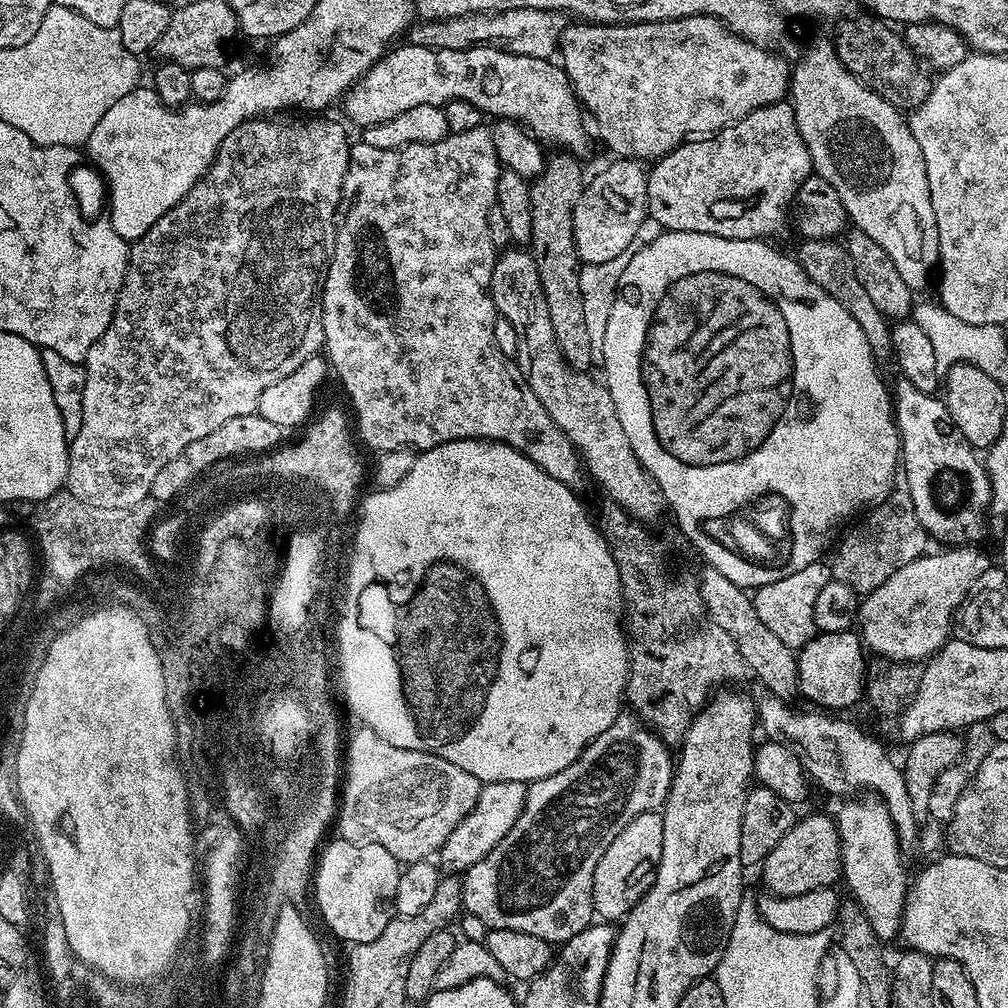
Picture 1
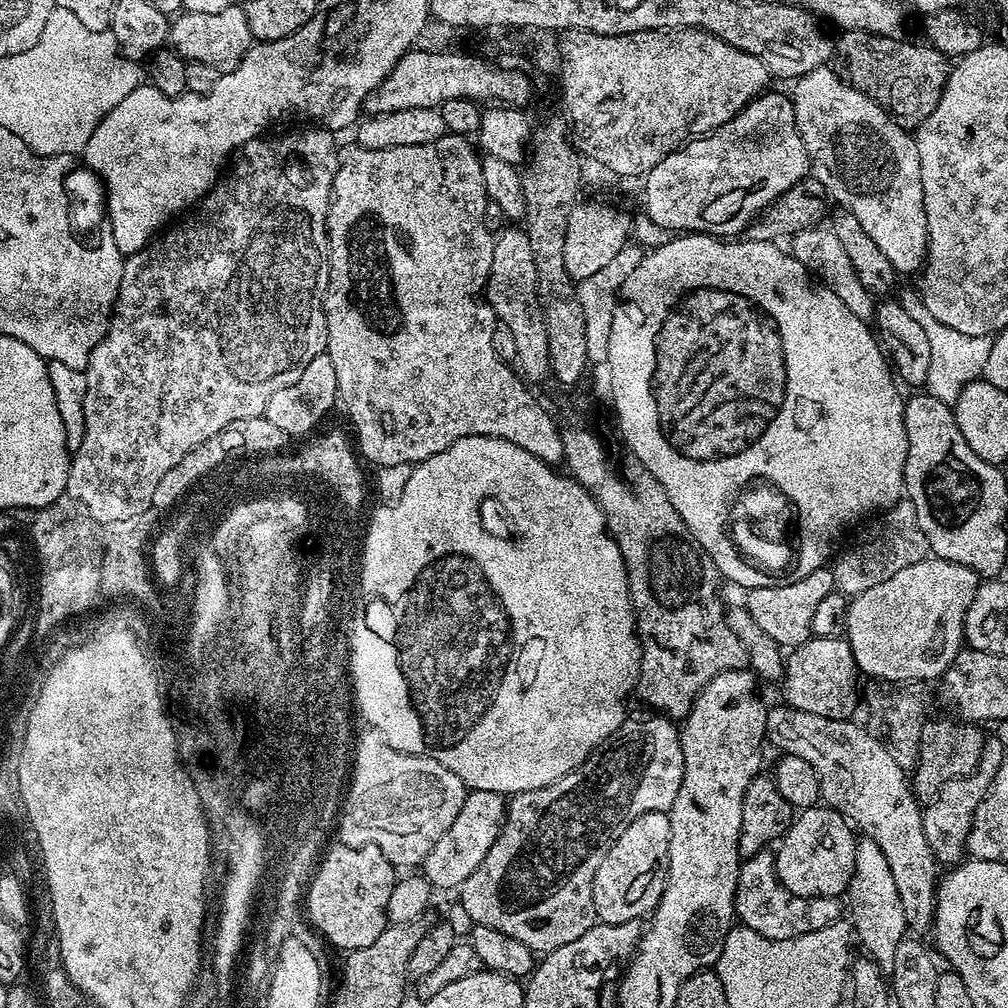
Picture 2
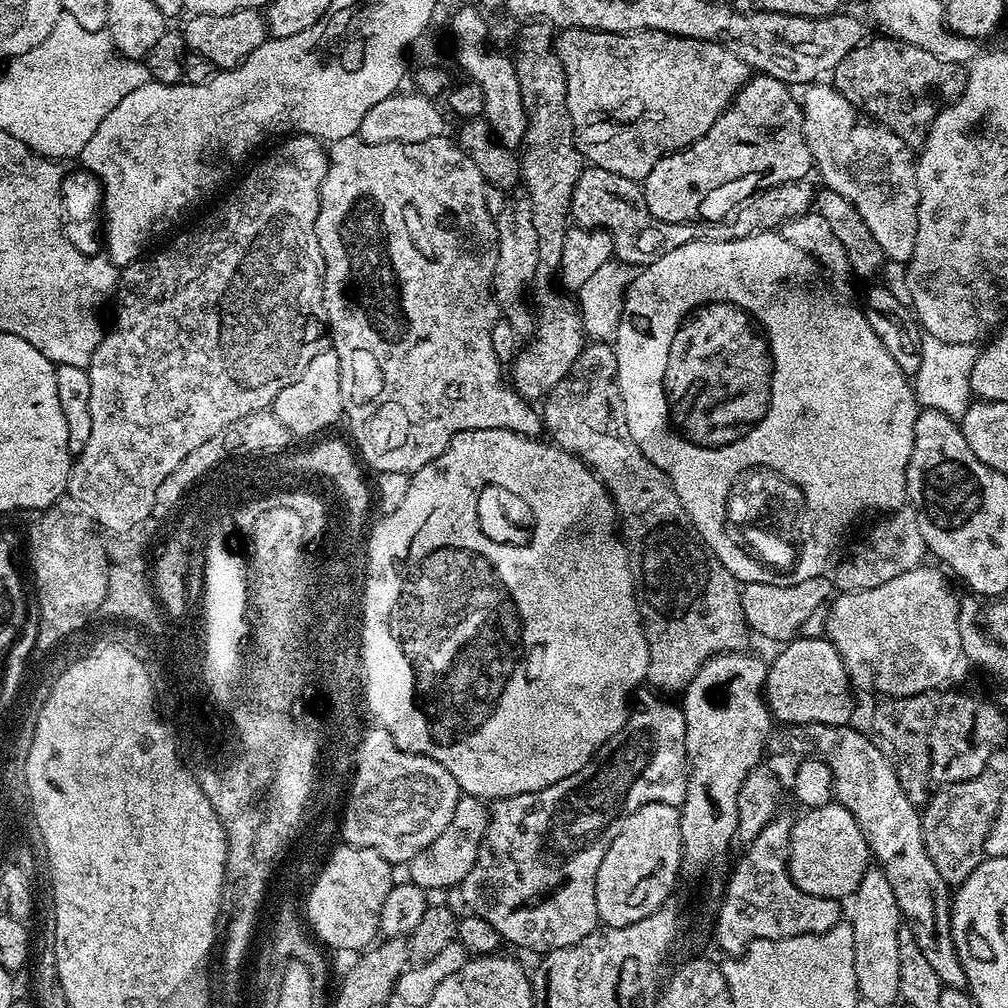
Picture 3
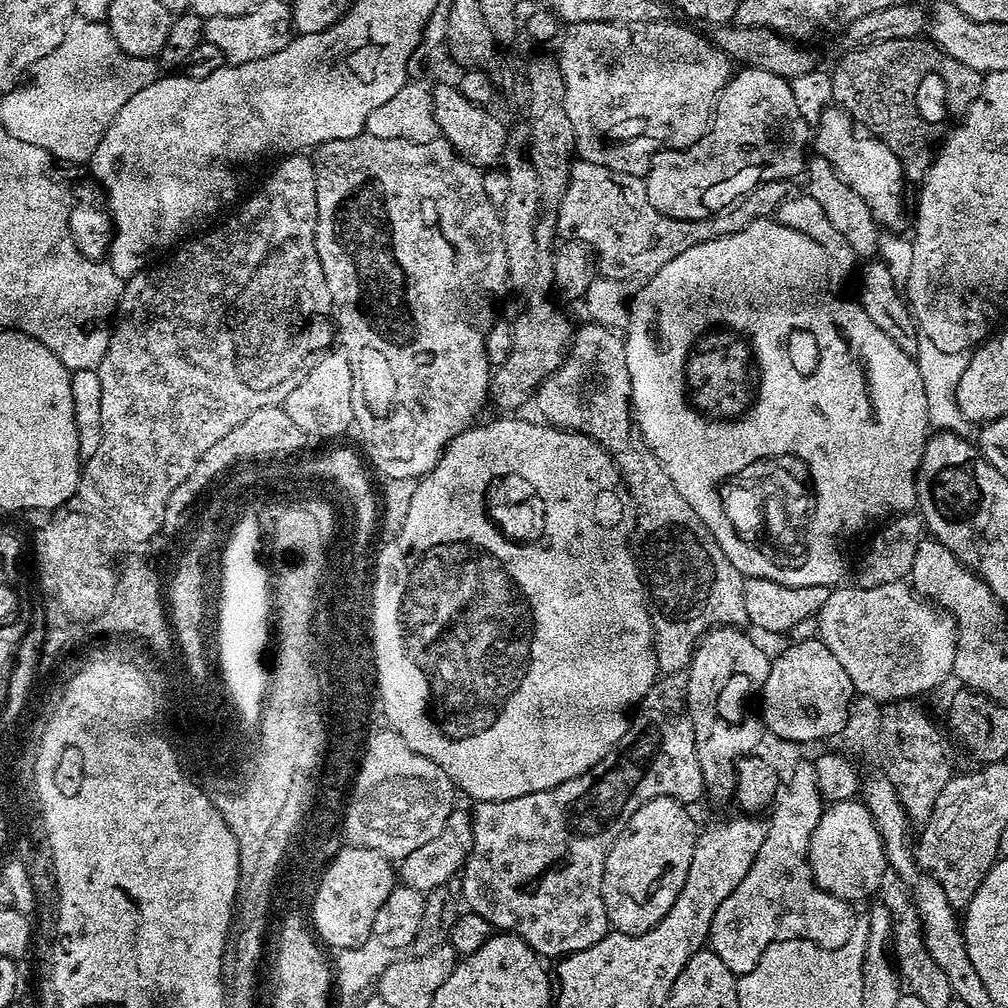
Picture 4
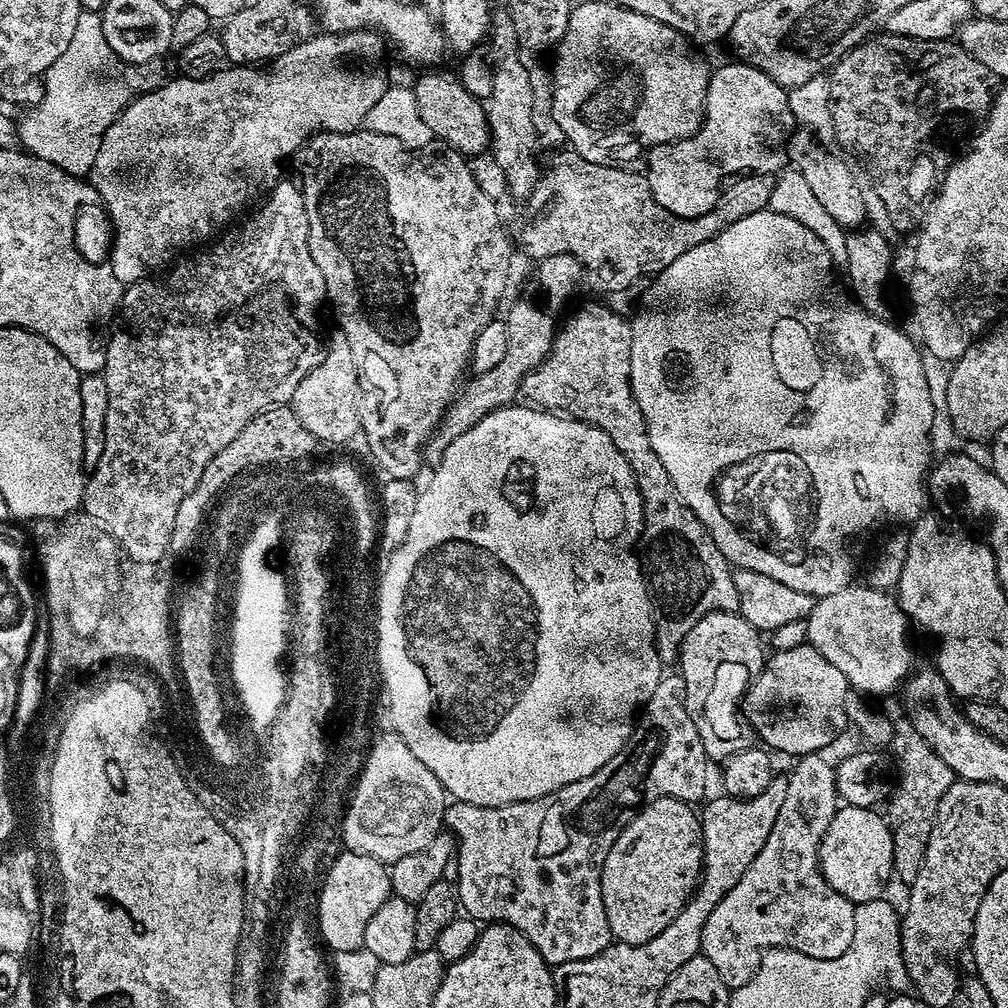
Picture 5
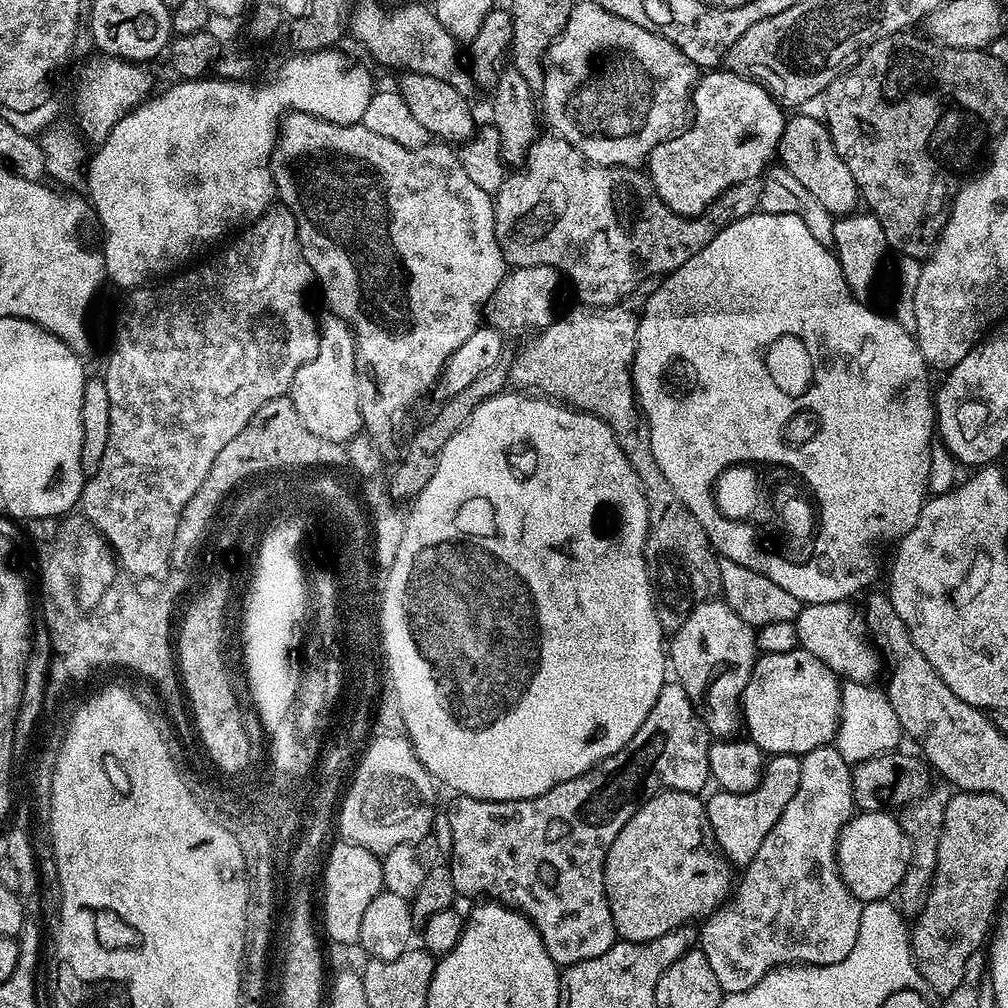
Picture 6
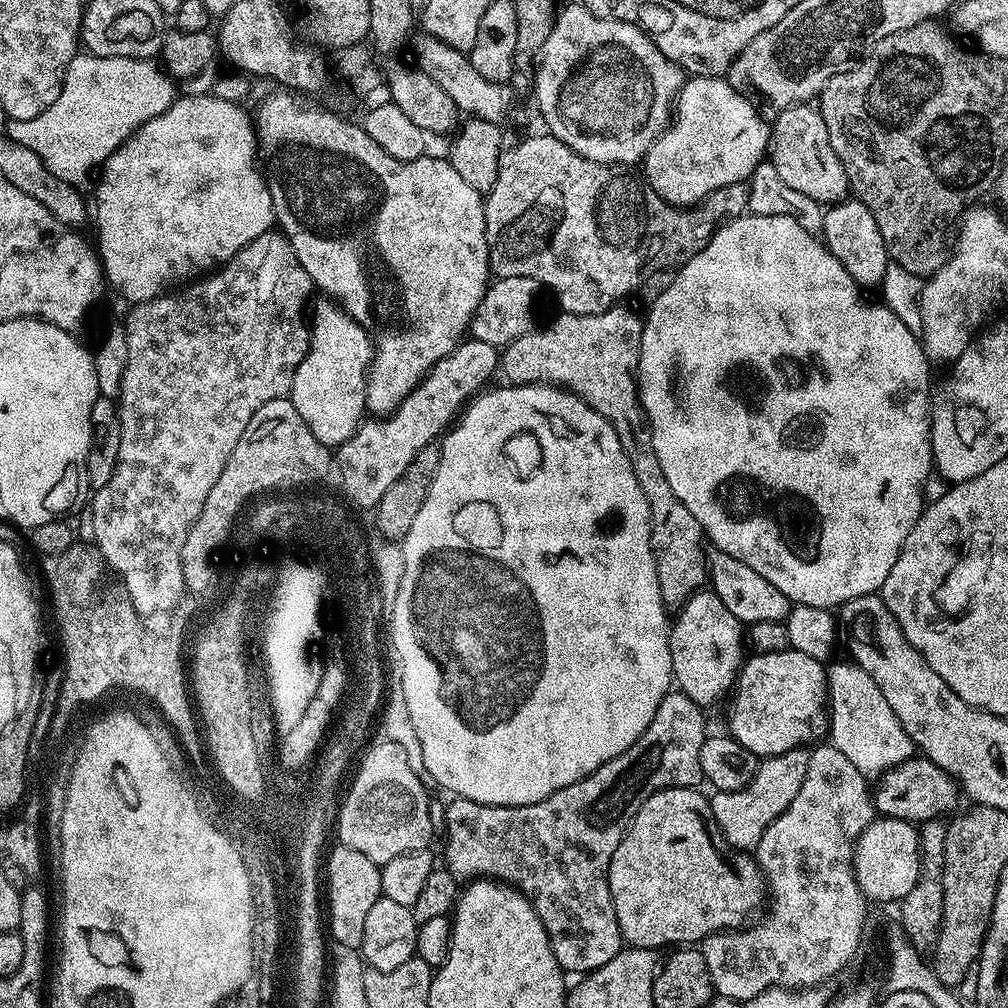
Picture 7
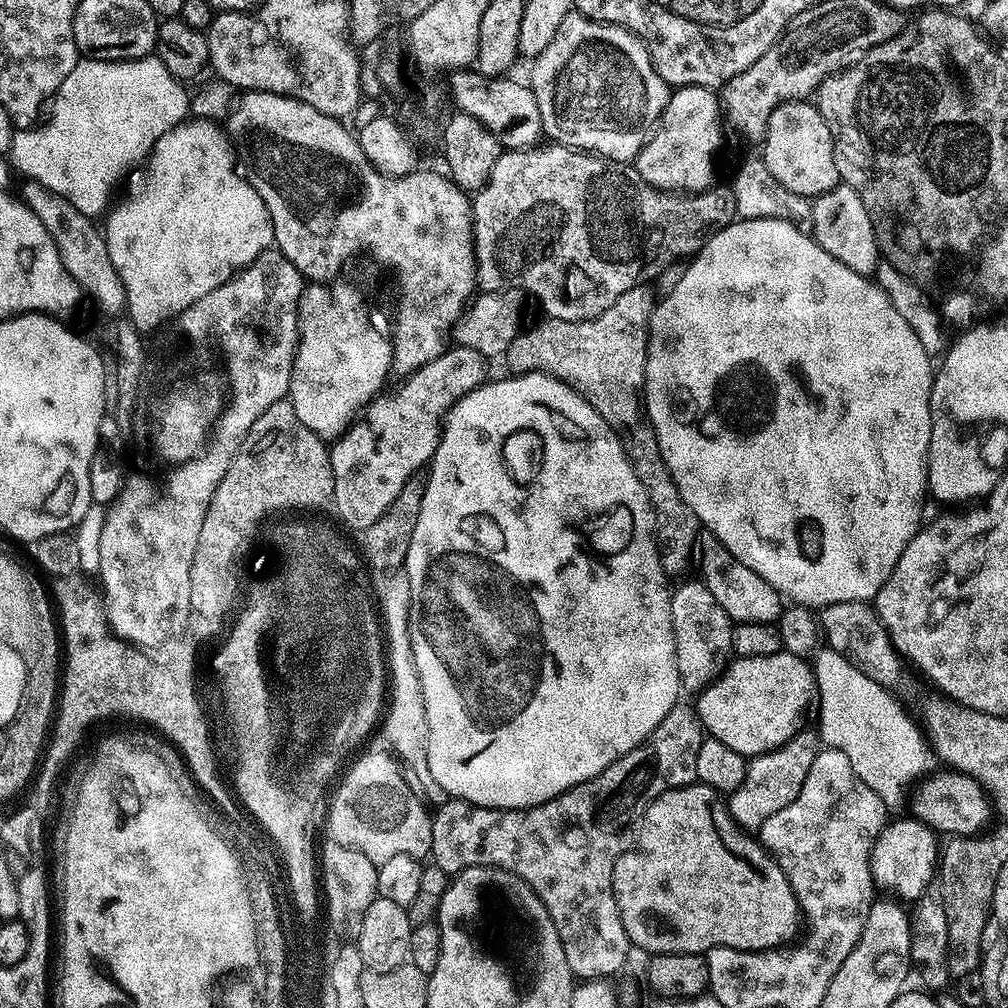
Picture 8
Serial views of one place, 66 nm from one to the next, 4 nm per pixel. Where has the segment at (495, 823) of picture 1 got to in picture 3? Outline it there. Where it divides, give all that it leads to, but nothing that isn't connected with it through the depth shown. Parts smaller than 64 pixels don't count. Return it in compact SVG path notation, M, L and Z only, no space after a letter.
M461 795L458 806L454 810L454 818L450 818L446 830L442 830L442 834L438 834L438 838L434 838L430 846L418 850L418 854L414 854L414 858L407 861L407 879L425 890L431 888L445 890L463 884L466 874L470 874L478 858L478 850L488 829L489 819L489 805L481 797Z

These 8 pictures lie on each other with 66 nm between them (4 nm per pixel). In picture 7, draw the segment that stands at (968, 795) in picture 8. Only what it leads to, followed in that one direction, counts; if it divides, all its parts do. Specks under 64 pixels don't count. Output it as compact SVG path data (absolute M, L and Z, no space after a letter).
M913 758L904 764L899 764L897 768L892 768L883 776L879 777L877 786L874 788L874 808L881 817L889 816L895 820L910 820L913 822L923 822L926 820L939 820L945 814L952 814L957 811L956 792L958 796L958 785L952 777L947 776L934 762L923 758Z

